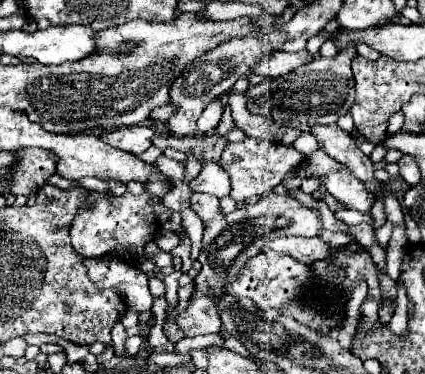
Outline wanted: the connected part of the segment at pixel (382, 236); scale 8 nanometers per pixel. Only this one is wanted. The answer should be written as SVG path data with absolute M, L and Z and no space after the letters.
M386 221L386 223L379 229L374 231L374 238L376 238L376 244L382 248L382 250L386 250L386 246L391 238L393 226L390 222Z

